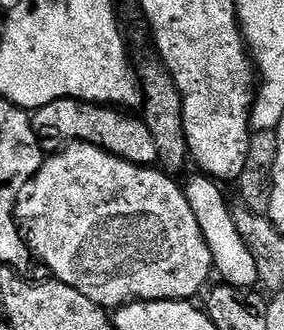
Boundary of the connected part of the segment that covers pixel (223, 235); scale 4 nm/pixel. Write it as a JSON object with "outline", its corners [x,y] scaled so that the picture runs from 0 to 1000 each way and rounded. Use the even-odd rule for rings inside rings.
{"outline":[[[687,527],[644,561],[648,597],[669,612],[669,636],[683,636],[683,661],[697,661],[697,685],[711,697],[711,721],[746,773],[750,815],[775,824],[771,845],[792,861],[820,861],[842,873],[887,873],[915,845],[908,806],[894,794],[894,770],[880,770],[880,745],[838,709],[838,685],[817,658],[817,630],[789,597],[771,555],[715,527]]]}

